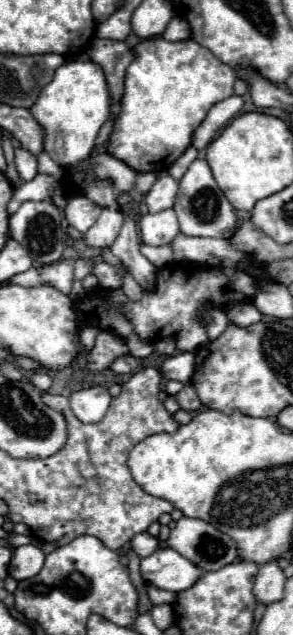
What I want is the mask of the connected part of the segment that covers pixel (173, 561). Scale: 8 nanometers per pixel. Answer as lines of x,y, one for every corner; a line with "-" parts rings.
161,546
151,556
141,558
143,580
161,590
169,590
169,592
187,590
197,582
201,574
203,572
193,562
189,562
171,548

